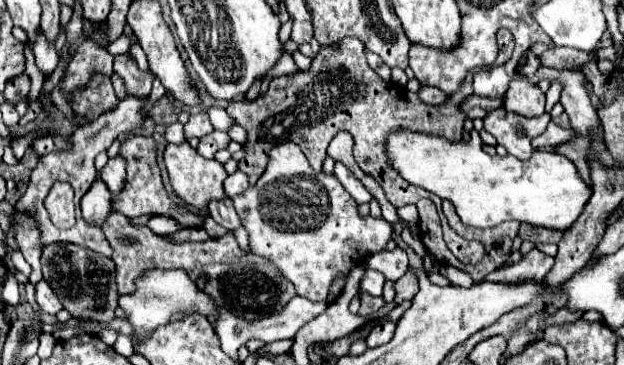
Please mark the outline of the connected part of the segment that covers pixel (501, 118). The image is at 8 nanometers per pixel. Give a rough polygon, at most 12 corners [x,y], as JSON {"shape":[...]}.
{"shape":[[491,111],[485,129],[511,155],[529,159],[551,117]]}

